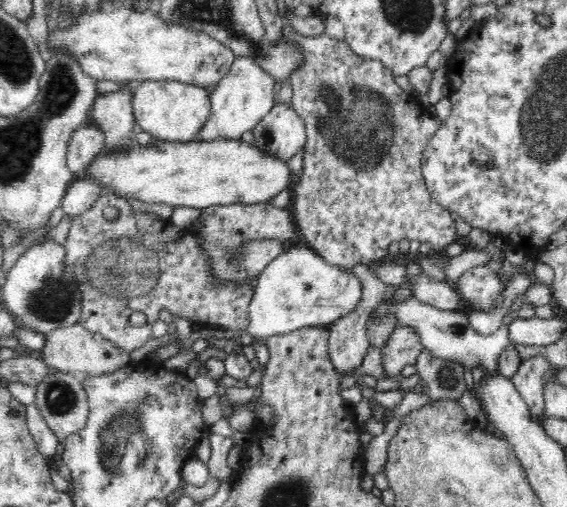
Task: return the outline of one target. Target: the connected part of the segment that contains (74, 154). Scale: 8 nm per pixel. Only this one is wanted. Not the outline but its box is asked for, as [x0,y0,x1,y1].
[66,122,105,175]

